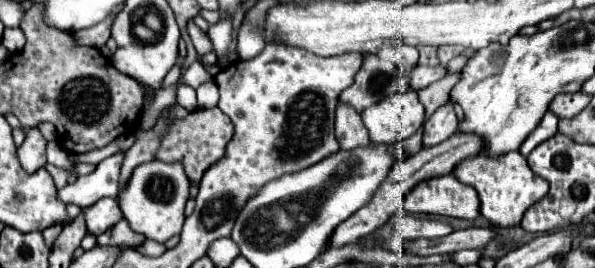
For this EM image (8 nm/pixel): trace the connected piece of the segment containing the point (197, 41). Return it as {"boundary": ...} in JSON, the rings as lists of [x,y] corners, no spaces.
{"boundary":[[[193,21],[187,23],[187,31],[189,31],[189,35],[191,35],[191,41],[193,41],[193,45],[195,45],[199,57],[203,57],[205,53],[213,51],[213,41],[211,41],[209,35],[207,35],[205,31],[201,31]]]}

